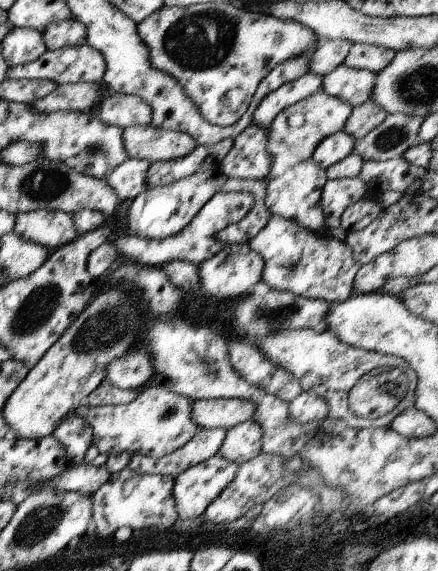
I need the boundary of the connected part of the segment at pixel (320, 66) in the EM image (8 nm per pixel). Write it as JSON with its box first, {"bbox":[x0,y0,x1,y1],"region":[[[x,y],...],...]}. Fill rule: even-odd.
{"bbox":[307,39,351,76],"region":[[[333,39],[320,42],[315,49],[315,53],[309,59],[307,72],[323,76],[333,71],[337,65],[341,64],[344,57],[351,49],[351,42],[345,39]]]}

